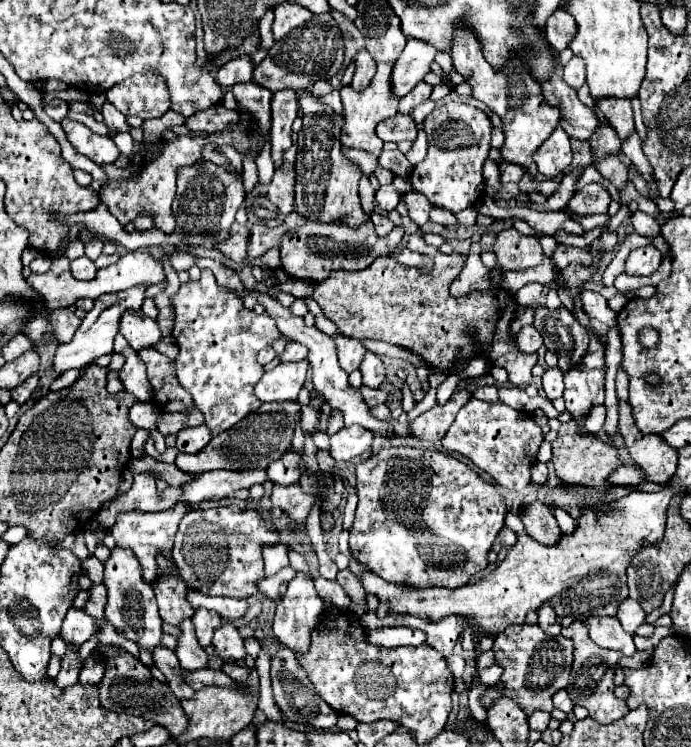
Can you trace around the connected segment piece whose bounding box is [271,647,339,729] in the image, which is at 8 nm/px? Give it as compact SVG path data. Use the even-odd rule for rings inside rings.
M281 647L271 657L271 687L273 687L275 703L281 709L285 721L315 725L319 729L329 729L329 727L337 725L339 713L333 711L333 707L329 707L329 703L325 703L317 695L317 691L313 691L313 683L309 683L309 677L305 675L305 669L301 667L301 663L293 655L293 651L289 651L287 647Z

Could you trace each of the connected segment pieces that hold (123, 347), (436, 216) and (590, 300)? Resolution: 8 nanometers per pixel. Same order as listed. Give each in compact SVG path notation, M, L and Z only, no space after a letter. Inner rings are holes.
M123 335L115 337L115 353L121 353L127 357L123 369L119 371L121 381L125 385L125 389L135 395L139 401L151 401L153 393L149 391L149 381L147 381L147 373L145 373L145 363L141 363L139 355L129 347L129 343L125 343Z
M433 207L433 209L431 209L431 221L433 221L433 223L439 223L439 225L443 225L443 227L447 227L447 229L457 229L457 227L459 227L457 217L455 217L451 211L441 209L441 207Z
M583 291L581 293L581 301L583 301L583 309L591 319L597 319L601 323L605 323L607 327L617 325L617 313L607 305L607 301L593 291Z

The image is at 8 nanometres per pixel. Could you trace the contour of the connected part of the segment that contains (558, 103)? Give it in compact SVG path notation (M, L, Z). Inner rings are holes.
M553 51L553 57L555 57L557 65L555 65L553 75L543 83L543 97L545 97L545 101L549 101L551 105L561 109L561 123L559 125L571 137L589 139L591 133L595 131L595 127L599 125L599 119L593 113L593 109L589 109L581 103L577 97L577 91L565 83L563 75L561 75L563 67L559 63L557 51Z

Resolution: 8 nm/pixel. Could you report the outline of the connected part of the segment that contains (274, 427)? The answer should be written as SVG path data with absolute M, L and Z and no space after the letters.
M263 403L257 411L253 411L249 417L239 421L233 429L215 435L205 449L201 449L197 455L189 453L177 453L175 465L183 473L203 473L213 469L229 469L229 471L249 471L249 469L263 469L271 461L277 461L289 447L295 431L295 419L299 409L277 409L277 403Z

